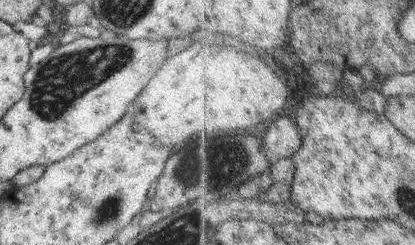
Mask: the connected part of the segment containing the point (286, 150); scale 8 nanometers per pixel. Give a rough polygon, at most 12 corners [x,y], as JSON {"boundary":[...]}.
{"boundary":[[280,116],[262,133],[269,163],[302,149],[296,119]]}

